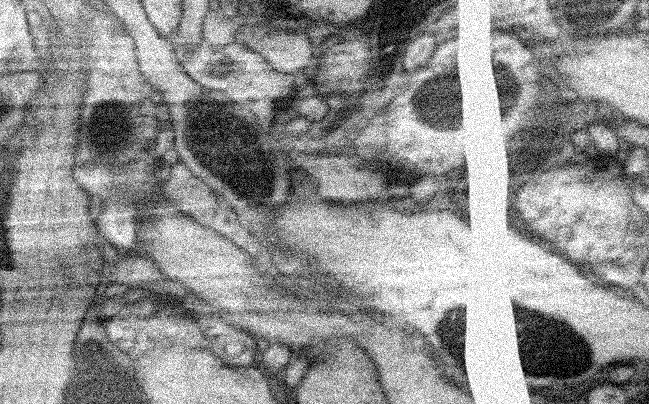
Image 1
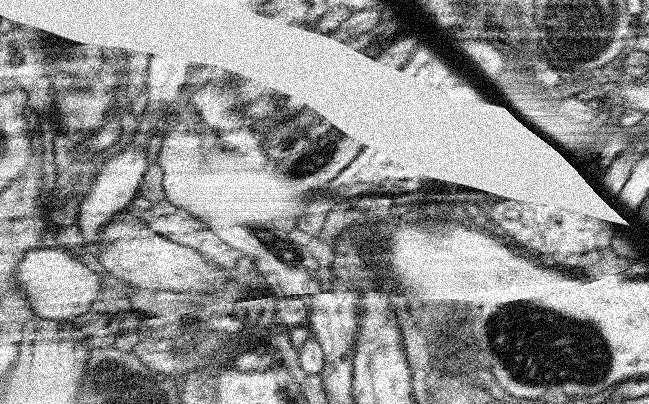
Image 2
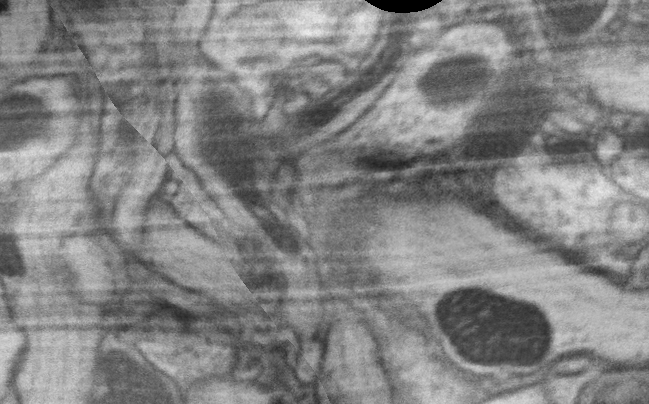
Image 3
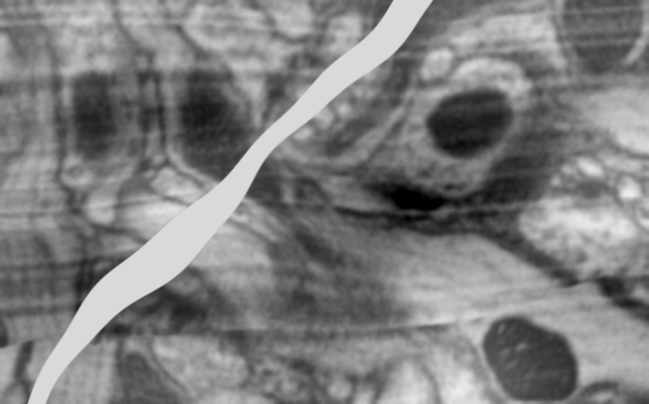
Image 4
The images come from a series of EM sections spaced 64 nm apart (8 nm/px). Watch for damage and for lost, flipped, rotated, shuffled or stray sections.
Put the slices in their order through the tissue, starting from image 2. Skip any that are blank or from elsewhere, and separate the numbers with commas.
2, 3, 4, 1

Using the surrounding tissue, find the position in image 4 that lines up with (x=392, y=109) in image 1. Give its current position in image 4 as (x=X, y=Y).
(x=405, y=130)

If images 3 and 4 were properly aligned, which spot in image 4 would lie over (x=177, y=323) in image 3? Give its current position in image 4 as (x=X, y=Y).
(x=170, y=322)

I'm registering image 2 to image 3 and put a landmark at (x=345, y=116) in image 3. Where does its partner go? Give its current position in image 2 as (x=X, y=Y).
(x=344, y=156)

